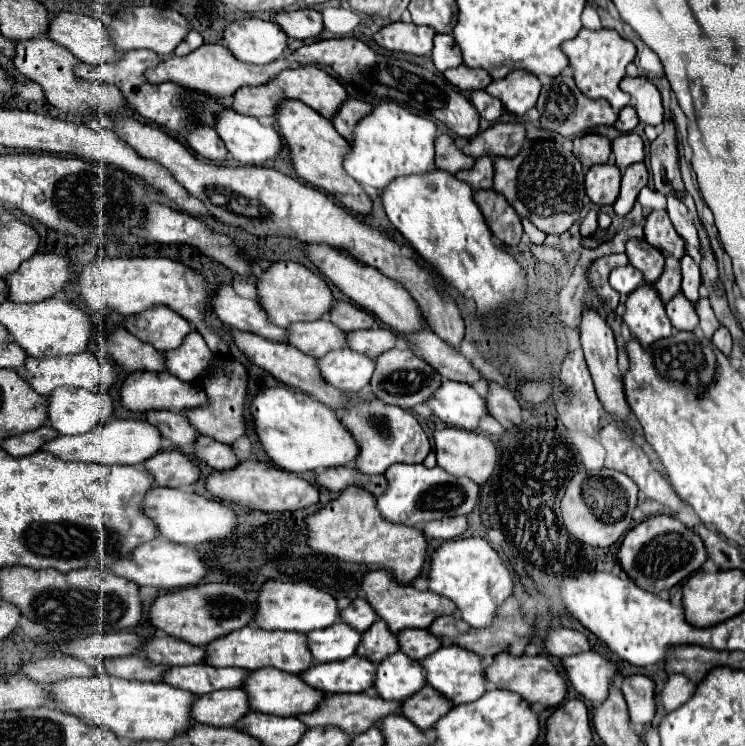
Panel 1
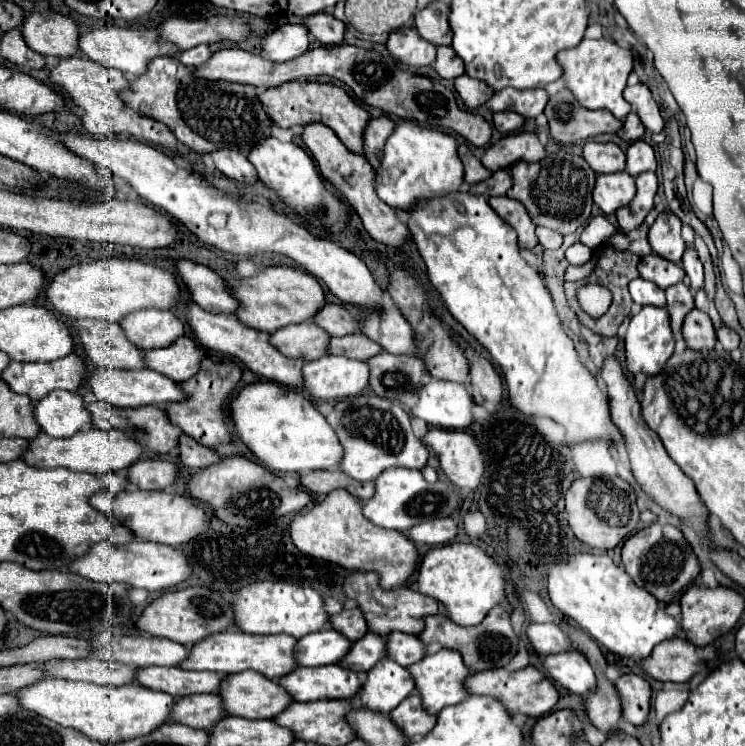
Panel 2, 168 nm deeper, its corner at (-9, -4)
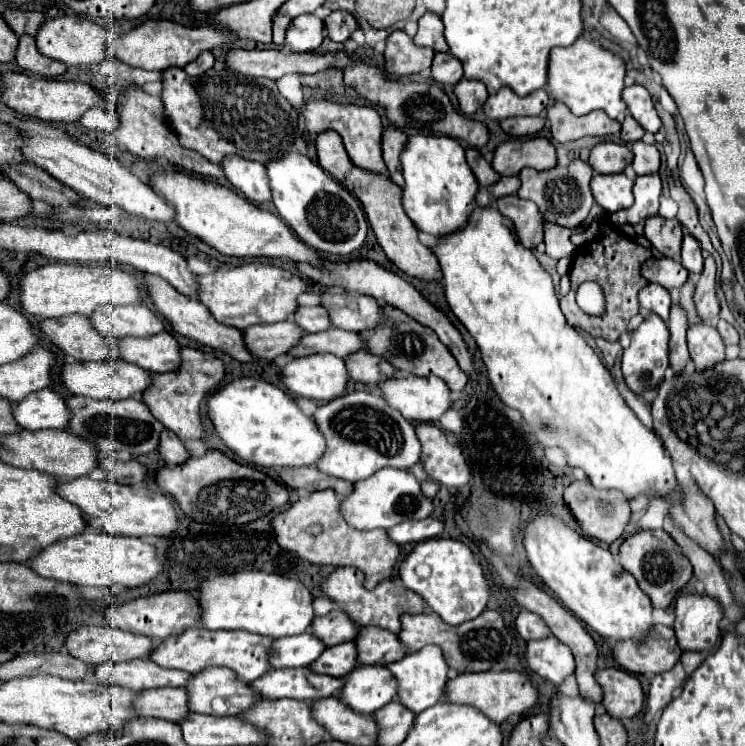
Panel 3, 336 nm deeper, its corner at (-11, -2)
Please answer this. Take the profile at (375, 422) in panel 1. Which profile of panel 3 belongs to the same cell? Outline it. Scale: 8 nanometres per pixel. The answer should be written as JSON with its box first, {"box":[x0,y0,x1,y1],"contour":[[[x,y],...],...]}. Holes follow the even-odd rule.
{"box":[312,390,420,482],"contour":[[[360,390],[348,392],[346,396],[318,406],[312,418],[326,438],[326,452],[316,466],[328,476],[356,482],[386,466],[410,468],[420,458],[420,442],[416,438],[414,424],[404,420],[402,414],[390,408],[378,394]]]}

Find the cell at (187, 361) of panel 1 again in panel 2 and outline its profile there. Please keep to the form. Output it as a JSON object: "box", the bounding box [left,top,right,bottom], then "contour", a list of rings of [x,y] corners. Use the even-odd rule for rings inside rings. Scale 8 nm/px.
{"box":[144,336,204,382],"contour":[[[188,336],[178,338],[168,348],[158,348],[158,350],[146,350],[144,352],[146,364],[152,370],[162,372],[164,376],[168,376],[176,382],[186,382],[194,374],[198,374],[202,356],[204,356],[204,352],[198,346],[198,342],[194,342]]]}

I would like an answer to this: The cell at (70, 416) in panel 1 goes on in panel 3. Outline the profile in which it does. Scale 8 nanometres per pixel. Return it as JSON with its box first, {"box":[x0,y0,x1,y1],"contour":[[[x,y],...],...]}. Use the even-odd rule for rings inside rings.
{"box":[12,388,70,430],"contour":[[[50,388],[28,394],[24,400],[12,406],[12,416],[18,426],[26,430],[56,430],[66,428],[70,420],[70,410],[64,396]]]}

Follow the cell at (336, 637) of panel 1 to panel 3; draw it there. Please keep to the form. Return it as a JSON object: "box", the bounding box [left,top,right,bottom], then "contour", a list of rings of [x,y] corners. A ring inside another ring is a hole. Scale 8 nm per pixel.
{"box":[270,634,324,668],"contour":[[[296,634],[294,638],[278,638],[270,646],[272,668],[300,668],[310,666],[322,652],[324,644],[314,634]]]}

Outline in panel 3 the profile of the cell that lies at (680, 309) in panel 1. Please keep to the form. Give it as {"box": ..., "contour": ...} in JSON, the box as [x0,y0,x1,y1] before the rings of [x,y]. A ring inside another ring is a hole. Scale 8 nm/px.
{"box":[688,324,726,370],"contour":[[[696,324],[688,330],[688,350],[696,370],[710,370],[726,360],[724,342],[716,328]]]}

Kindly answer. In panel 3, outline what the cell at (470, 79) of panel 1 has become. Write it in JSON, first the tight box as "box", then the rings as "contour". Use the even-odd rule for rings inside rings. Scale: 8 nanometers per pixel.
{"box":[454,80,488,114],"contour":[[[460,80],[456,86],[454,86],[454,94],[458,98],[458,106],[464,114],[474,114],[488,98],[488,92],[486,92],[486,86],[482,82],[476,82],[476,80]]]}

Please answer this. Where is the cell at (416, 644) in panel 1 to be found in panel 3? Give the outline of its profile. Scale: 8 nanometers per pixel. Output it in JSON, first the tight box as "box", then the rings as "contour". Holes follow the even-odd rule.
{"box":[354,626,406,666],"contour":[[[378,626],[360,628],[354,642],[356,642],[356,650],[358,650],[358,656],[356,656],[358,664],[386,666],[390,662],[402,660],[406,654],[398,636],[384,628],[378,628]]]}

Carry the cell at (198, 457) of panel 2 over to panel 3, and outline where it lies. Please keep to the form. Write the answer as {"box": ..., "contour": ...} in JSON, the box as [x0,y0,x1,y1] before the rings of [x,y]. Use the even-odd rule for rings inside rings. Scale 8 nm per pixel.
{"box":[158,430,190,464],"contour":[[[170,430],[160,432],[160,446],[158,446],[160,456],[164,458],[166,464],[182,464],[184,460],[190,458],[190,454],[186,452],[186,448],[182,446],[180,438],[176,434],[172,434]]]}

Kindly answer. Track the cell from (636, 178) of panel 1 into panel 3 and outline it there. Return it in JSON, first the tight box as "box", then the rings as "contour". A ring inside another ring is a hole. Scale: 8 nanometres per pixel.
{"box":[608,174,662,226],"contour":[[[648,174],[648,176],[638,176],[634,182],[634,198],[636,202],[626,208],[626,210],[618,210],[614,214],[608,216],[608,220],[614,226],[622,226],[622,224],[638,224],[640,220],[646,220],[650,216],[658,214],[658,200],[662,194],[662,182],[658,174]]]}

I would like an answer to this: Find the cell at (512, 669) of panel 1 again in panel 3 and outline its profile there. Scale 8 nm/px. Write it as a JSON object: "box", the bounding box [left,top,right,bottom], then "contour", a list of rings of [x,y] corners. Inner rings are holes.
{"box":[444,670,538,724],"contour":[[[488,670],[478,674],[458,674],[454,680],[448,680],[448,688],[444,688],[444,700],[476,706],[480,712],[484,712],[486,718],[492,718],[492,722],[500,724],[510,714],[530,712],[538,704],[538,692],[526,674],[520,674],[516,670],[504,670],[504,672]]]}

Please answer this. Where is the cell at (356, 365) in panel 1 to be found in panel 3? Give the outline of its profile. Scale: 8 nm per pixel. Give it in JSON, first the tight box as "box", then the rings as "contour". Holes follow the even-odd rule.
{"box":[280,354,348,402],"contour":[[[312,354],[288,362],[280,370],[280,380],[292,396],[330,402],[346,392],[348,372],[344,358],[334,354]]]}

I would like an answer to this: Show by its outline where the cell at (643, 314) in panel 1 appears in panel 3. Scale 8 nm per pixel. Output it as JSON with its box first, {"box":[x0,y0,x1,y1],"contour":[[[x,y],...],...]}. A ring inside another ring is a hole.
{"box":[622,314,670,394],"contour":[[[656,314],[646,316],[644,322],[632,332],[632,344],[624,350],[624,356],[622,356],[622,374],[624,374],[626,386],[634,394],[642,394],[644,388],[654,390],[664,380],[664,372],[668,368],[668,338],[670,338],[670,332],[662,322],[662,318]]]}

